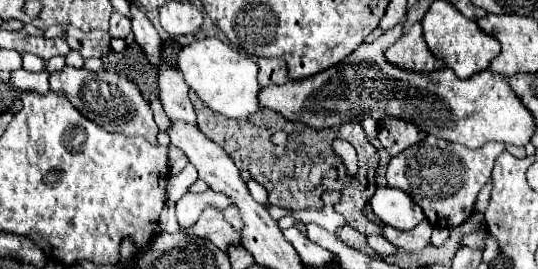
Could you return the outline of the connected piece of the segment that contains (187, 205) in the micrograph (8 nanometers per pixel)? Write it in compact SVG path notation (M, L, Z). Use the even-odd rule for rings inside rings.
M205 191L205 193L185 193L177 201L177 221L183 229L191 227L197 223L201 213L207 207L221 207L225 209L231 205L231 200L221 193L215 191Z

